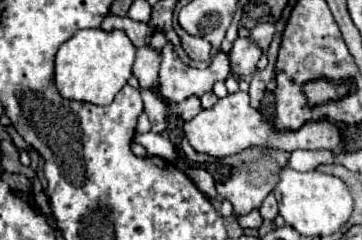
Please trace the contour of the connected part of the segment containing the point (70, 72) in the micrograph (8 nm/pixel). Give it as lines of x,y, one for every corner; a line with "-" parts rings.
78,30
56,54
56,86
68,100
90,102
106,106
132,78
132,66
136,60
136,46
122,30

